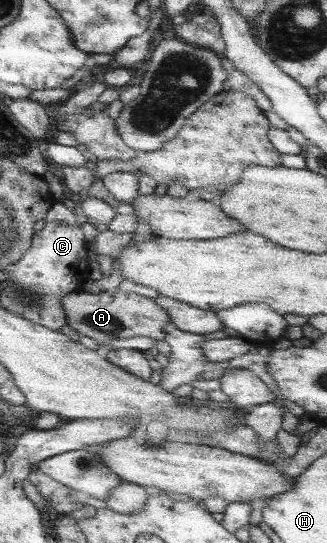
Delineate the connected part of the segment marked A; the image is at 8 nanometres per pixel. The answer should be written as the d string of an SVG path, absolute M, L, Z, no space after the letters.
M117 288L100 291L98 294L88 294L82 290L65 295L61 306L70 329L77 331L80 336L90 337L96 343L106 344L112 339L121 337L150 337L154 341L162 340L166 328L171 326L165 311L156 305L153 298L147 298L133 292L123 292Z

